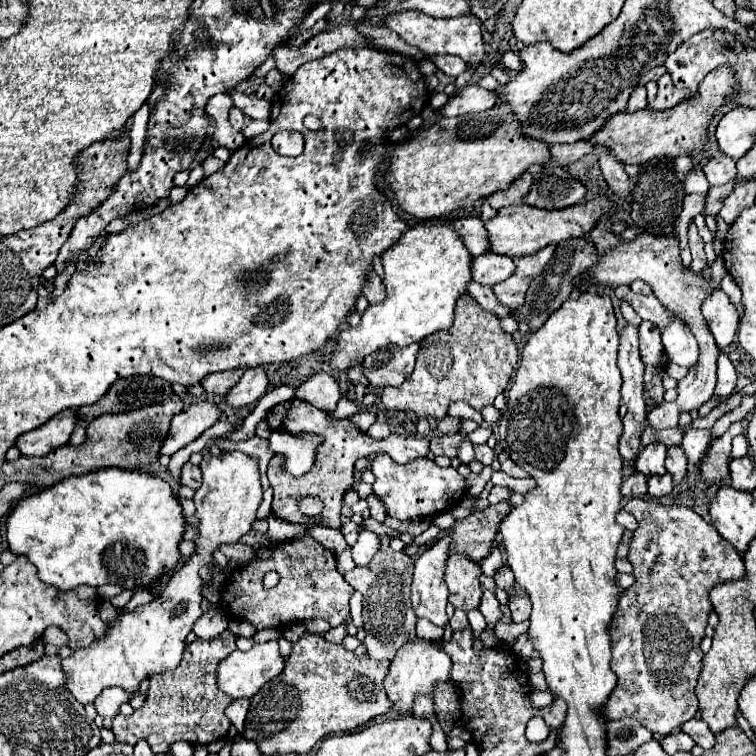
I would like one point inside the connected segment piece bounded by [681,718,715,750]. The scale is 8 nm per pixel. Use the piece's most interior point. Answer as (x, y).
(698, 730)

